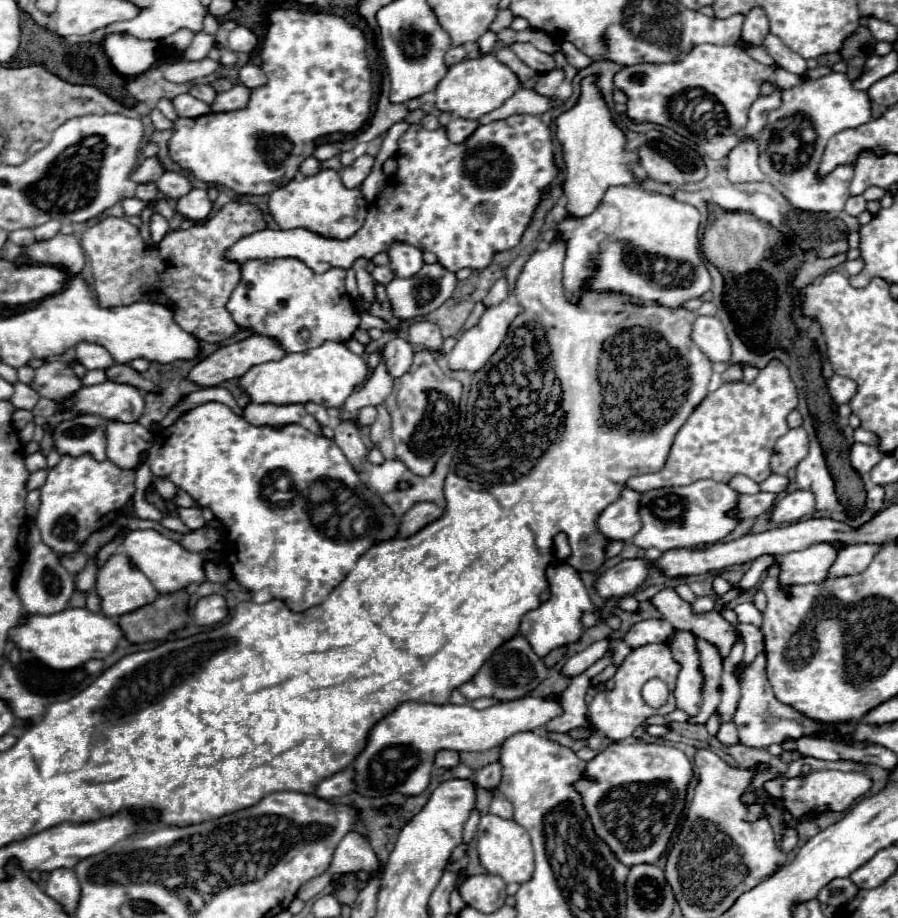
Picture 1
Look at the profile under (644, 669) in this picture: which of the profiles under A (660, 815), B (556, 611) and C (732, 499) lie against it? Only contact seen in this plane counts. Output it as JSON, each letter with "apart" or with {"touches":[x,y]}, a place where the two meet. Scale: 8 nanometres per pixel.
{"A":{"touches":[619,740]},"B":"apart","C":"apart"}

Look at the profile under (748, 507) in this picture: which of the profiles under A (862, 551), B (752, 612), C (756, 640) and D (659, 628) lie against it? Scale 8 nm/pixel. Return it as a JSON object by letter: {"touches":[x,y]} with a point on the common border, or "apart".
{"A":"apart","B":"apart","C":"apart","D":"apart"}

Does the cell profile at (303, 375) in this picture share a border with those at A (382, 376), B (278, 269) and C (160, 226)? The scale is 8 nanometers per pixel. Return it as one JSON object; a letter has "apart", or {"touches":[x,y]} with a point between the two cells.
{"A":{"touches":[355,389]},"B":{"touches":[317,346]},"C":"apart"}

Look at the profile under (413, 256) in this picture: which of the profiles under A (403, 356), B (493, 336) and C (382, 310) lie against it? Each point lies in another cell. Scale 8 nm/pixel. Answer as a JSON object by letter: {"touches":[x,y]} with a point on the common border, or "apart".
{"A":"apart","B":"apart","C":"apart"}

